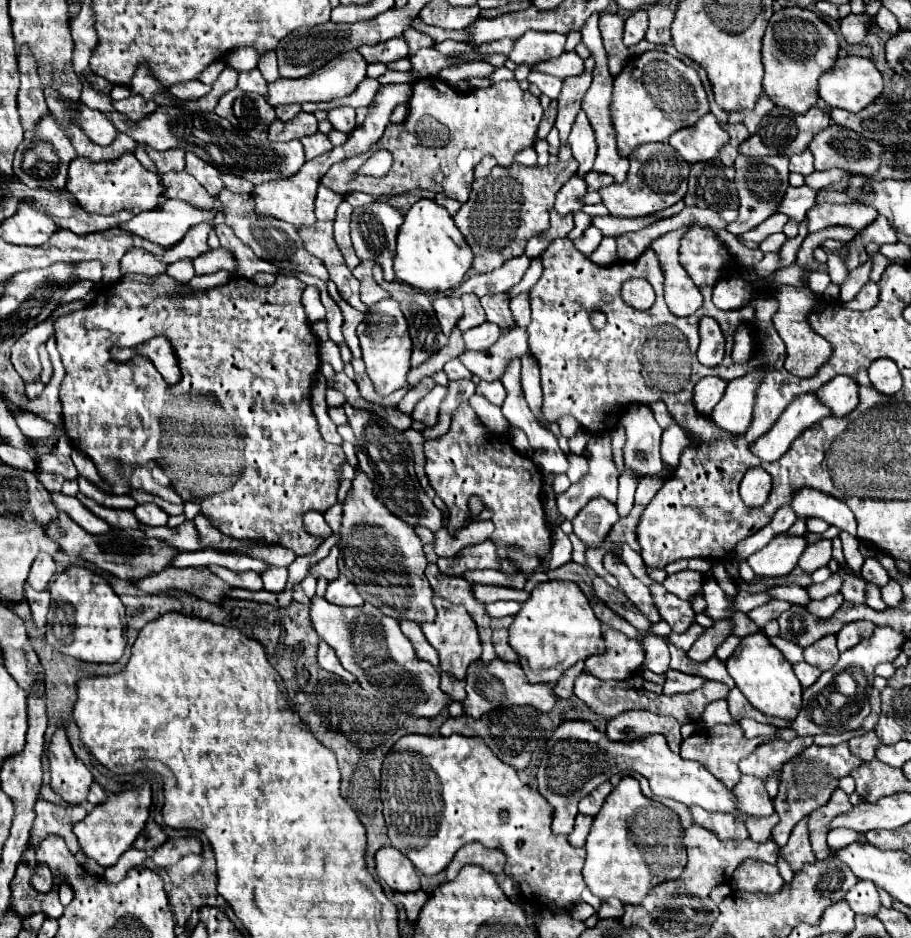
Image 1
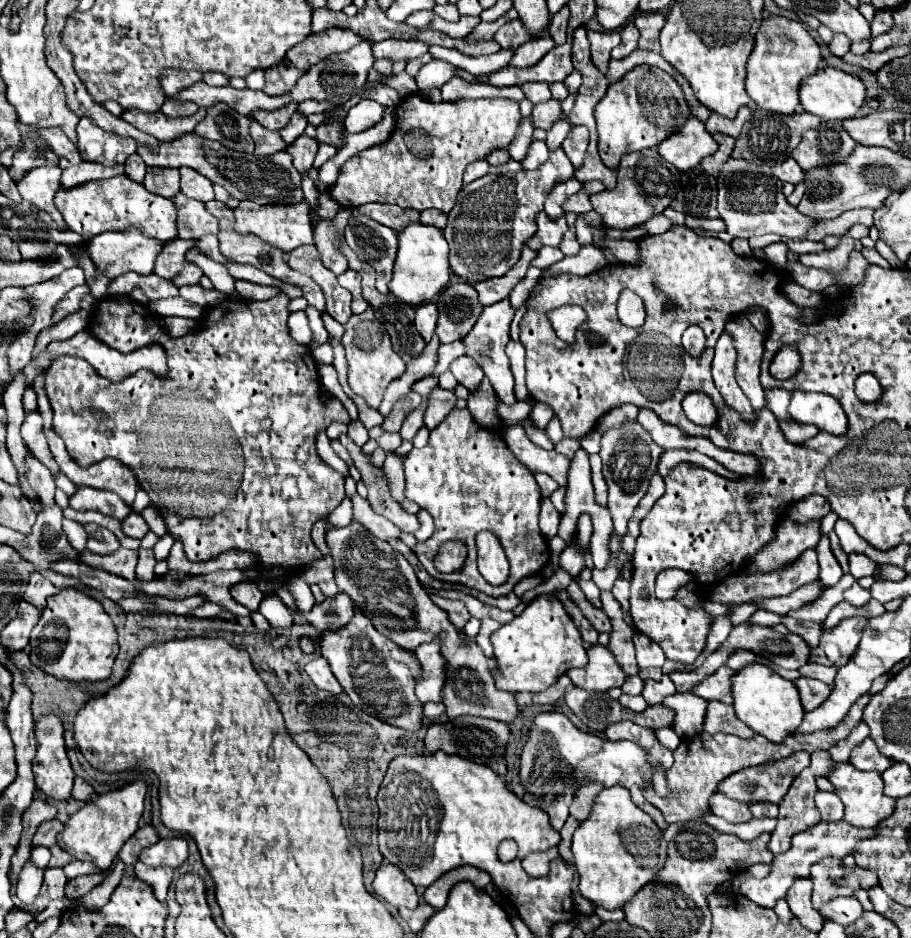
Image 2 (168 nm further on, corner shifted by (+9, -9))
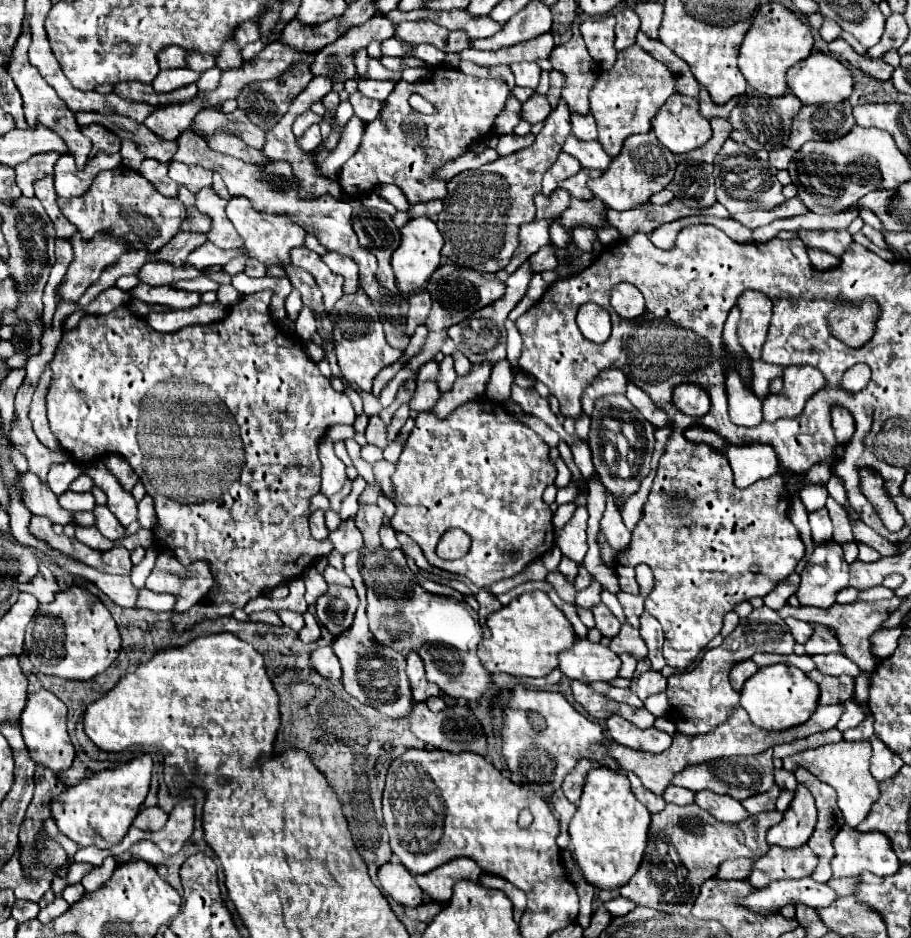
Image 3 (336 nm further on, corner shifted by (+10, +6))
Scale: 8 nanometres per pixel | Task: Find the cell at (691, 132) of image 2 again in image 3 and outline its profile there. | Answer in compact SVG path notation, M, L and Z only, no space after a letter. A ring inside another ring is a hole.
M671 95L651 121L657 139L675 155L693 151L711 137L711 125L699 115L697 99Z

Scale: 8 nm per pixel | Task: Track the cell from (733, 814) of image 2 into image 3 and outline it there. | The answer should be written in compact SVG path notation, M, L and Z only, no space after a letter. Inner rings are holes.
M699 791L699 793L695 793L695 803L701 809L709 811L717 821L723 821L723 823L741 823L749 817L745 807L739 801L733 801L733 797Z

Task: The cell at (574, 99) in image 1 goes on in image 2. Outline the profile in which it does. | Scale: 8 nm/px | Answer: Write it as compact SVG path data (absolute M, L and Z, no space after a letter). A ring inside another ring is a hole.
M548 100L546 104L536 104L532 110L532 118L534 118L534 126L542 128L542 130L550 130L554 122L560 120L562 108L560 108L560 100Z

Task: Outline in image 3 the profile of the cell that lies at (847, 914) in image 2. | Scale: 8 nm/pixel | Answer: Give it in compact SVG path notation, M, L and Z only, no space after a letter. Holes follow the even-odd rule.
M811 877L805 879L781 879L773 881L763 889L751 889L751 893L739 899L741 907L747 907L757 913L775 913L785 905L807 905L807 907L825 907L837 899L835 891L817 883Z

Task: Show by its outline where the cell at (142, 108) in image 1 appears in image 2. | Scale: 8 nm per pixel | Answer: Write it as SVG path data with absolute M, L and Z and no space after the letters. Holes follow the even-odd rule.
M88 116L80 118L76 132L78 132L78 148L84 160L112 166L116 162L124 162L132 152L136 152L134 138L106 132L100 126L96 126Z

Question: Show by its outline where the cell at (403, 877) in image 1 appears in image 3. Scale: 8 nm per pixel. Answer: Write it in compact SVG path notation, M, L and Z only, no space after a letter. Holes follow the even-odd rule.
M385 863L379 869L379 881L383 891L403 907L419 907L423 893L417 889L415 877L401 863Z

